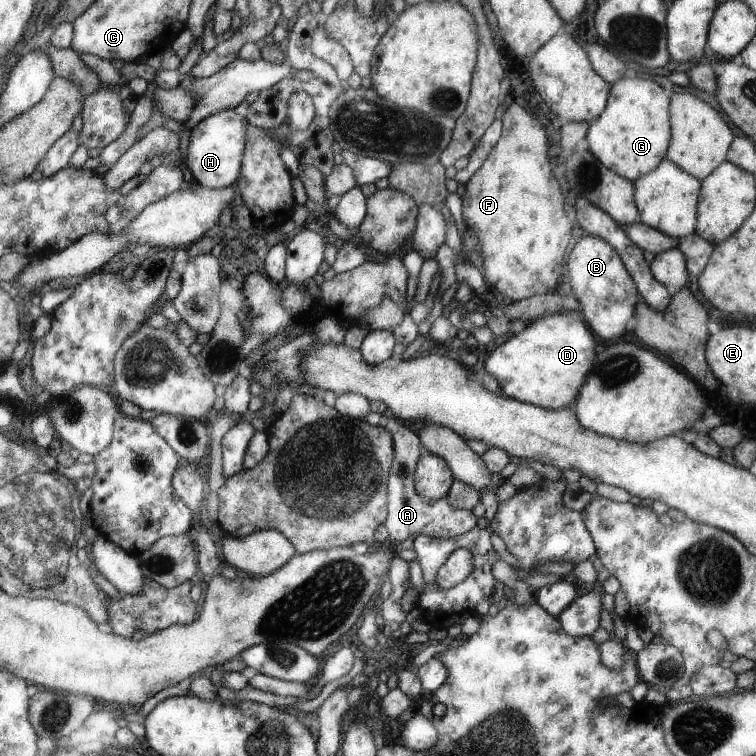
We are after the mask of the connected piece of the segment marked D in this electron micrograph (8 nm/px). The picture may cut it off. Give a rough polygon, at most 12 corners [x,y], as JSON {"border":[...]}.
{"border":[[582,314],[498,343],[484,369],[510,399],[572,406],[596,362]]}

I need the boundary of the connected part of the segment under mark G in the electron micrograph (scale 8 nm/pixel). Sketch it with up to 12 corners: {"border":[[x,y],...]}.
{"border":[[622,77],[586,133],[589,149],[633,181],[670,146],[670,94]]}

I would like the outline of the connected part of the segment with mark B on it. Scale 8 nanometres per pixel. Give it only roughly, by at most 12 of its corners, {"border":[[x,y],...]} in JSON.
{"border":[[581,236],[568,256],[572,295],[592,332],[624,334],[638,290],[616,249]]}

